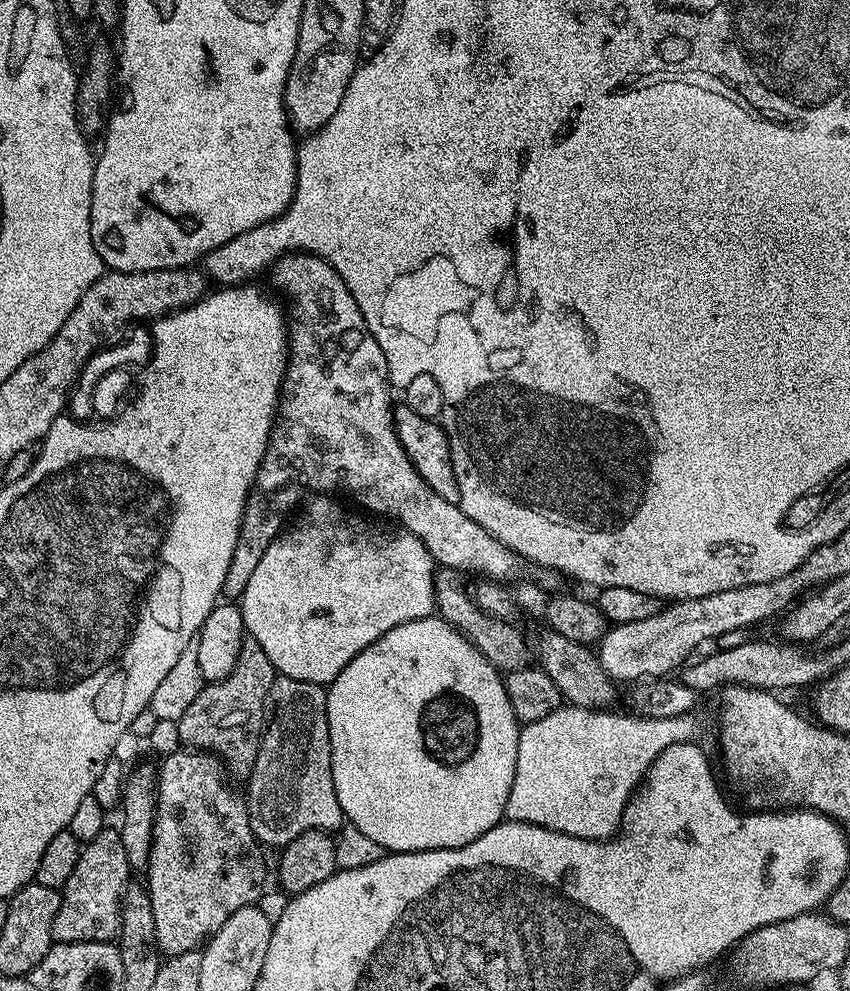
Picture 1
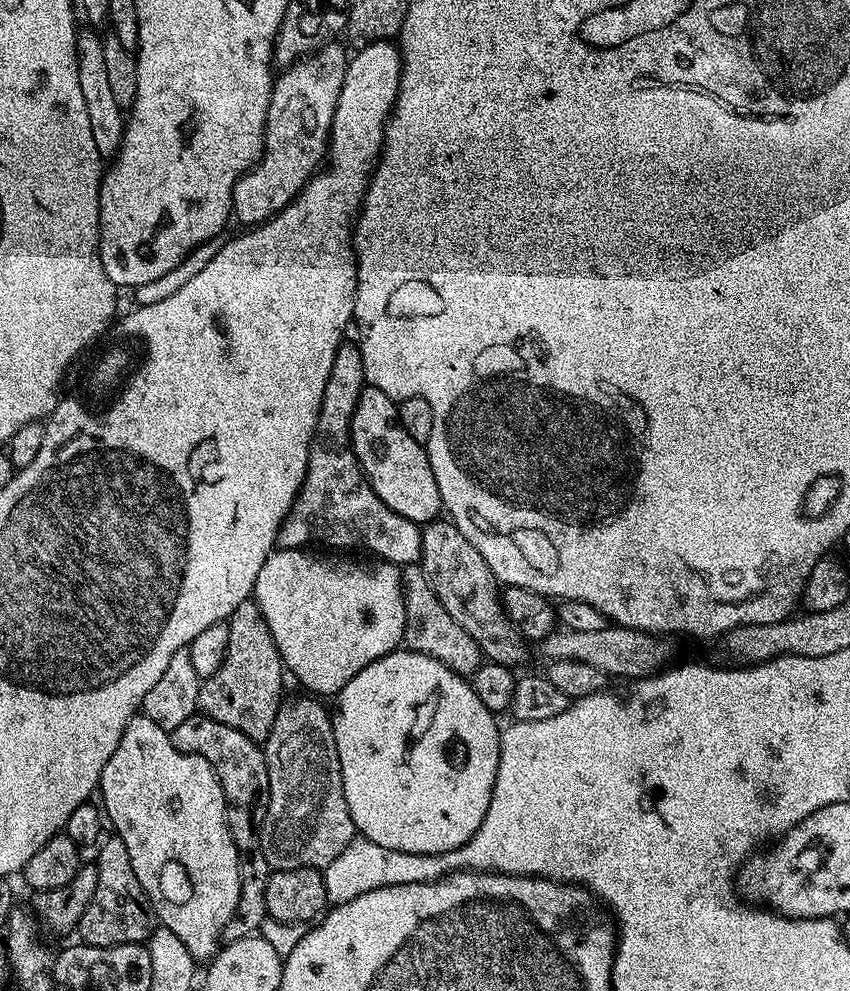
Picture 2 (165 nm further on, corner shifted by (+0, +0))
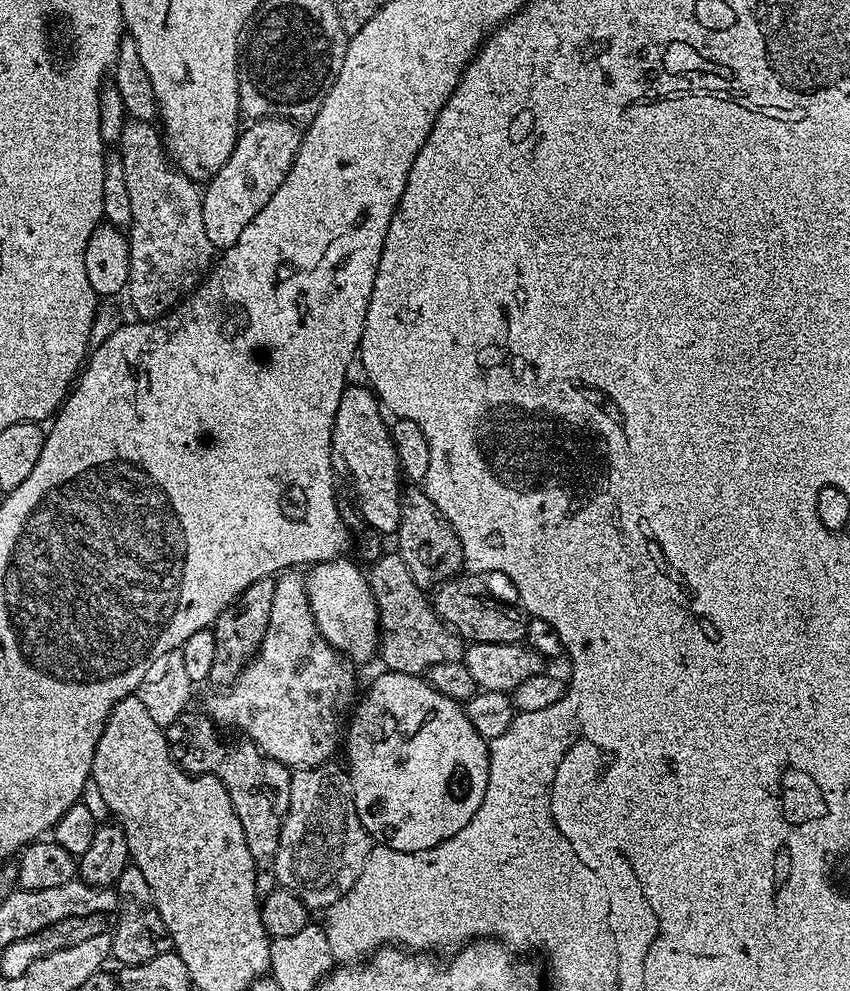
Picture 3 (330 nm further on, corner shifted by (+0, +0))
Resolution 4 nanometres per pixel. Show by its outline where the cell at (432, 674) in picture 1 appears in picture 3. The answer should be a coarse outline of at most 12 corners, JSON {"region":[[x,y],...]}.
{"region":[[387,670],[346,725],[376,844],[430,850],[482,806],[489,741]]}

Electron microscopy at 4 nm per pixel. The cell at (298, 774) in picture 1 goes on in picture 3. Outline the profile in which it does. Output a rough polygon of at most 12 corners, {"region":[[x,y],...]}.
{"region":[[329,762],[292,772],[272,863],[279,887],[327,910],[373,847]]}

